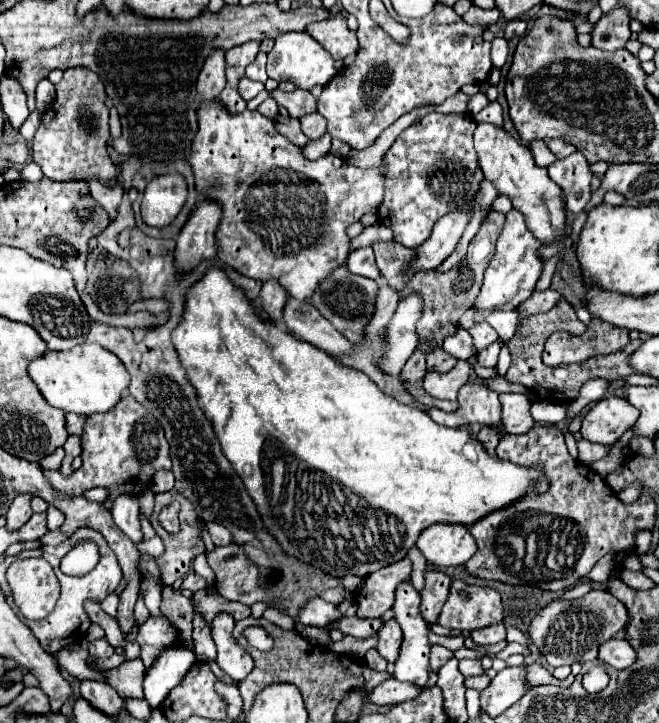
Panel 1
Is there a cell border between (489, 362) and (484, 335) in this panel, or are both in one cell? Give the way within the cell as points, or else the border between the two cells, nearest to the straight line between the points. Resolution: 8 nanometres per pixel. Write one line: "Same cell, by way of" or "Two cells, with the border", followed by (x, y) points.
Two cells, with the border (476, 354), (480, 352), (481, 349), (487, 348), (488, 346), (490, 346), (490, 344), (499, 341)

